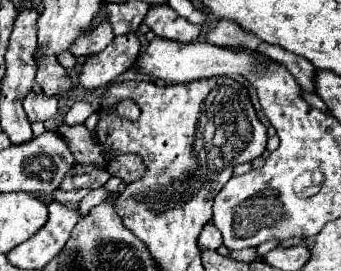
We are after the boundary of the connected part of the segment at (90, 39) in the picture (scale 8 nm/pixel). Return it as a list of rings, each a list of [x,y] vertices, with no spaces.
[[[103,18],[103,22],[101,22],[87,38],[79,38],[79,40],[73,44],[71,52],[73,52],[75,56],[95,54],[95,52],[101,52],[113,38],[115,38],[115,36],[113,36],[113,28],[111,28],[109,20]]]

